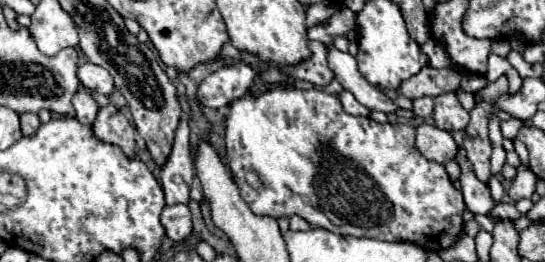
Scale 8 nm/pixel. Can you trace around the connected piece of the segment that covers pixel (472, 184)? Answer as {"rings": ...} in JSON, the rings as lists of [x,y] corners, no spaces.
{"rings":[[[460,148],[456,162],[462,168],[462,194],[464,194],[464,204],[466,210],[470,210],[472,214],[488,214],[494,208],[494,202],[490,198],[490,188],[484,186],[474,174],[472,174],[472,166],[468,166],[468,158],[464,154],[464,148]]]}

